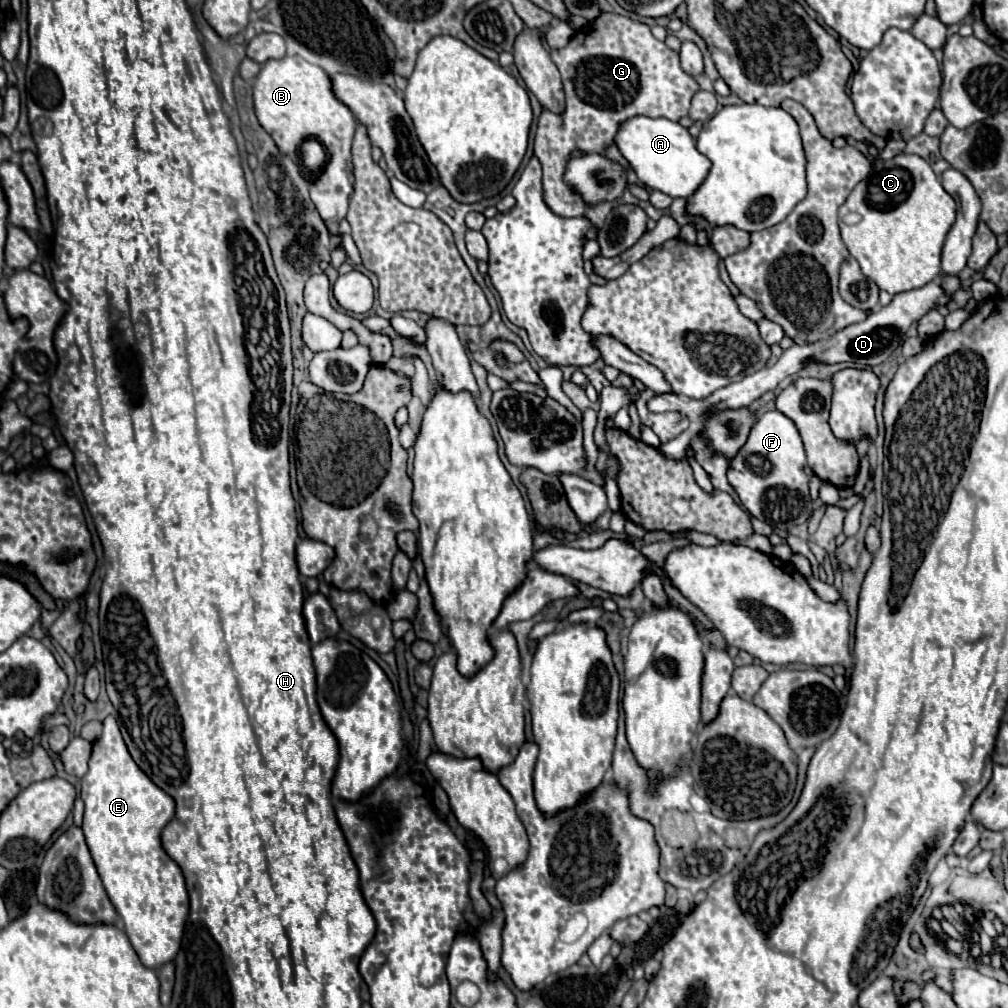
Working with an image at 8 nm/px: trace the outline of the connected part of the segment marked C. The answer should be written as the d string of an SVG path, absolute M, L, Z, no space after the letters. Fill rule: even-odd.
M897 154L895 158L873 166L869 176L853 188L847 202L839 208L839 228L847 250L857 258L863 274L881 290L899 294L921 288L941 274L941 248L951 224L955 222L955 210L955 200L943 190L935 172L921 156Z

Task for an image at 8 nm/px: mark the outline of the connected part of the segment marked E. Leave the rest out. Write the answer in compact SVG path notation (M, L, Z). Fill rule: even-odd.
M113 716L103 720L103 732L93 742L81 798L87 806L81 828L109 900L125 924L125 934L147 968L163 966L175 958L189 914L181 868L161 846L161 830L175 816L175 800L133 762Z

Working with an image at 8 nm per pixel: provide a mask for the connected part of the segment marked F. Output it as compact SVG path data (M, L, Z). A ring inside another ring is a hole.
M765 412L751 428L747 444L729 464L729 482L739 494L741 506L771 528L787 530L789 524L809 520L813 506L809 496L809 476L805 474L805 450L797 426L785 414Z

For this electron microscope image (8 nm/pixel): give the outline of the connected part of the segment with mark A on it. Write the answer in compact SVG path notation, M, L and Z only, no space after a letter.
M631 118L621 124L615 144L645 186L661 190L671 198L693 196L693 192L701 186L711 168L711 160L697 150L695 138L689 134L689 130L683 128L679 122L667 118Z

